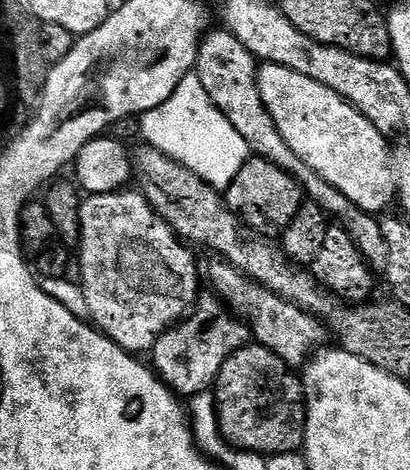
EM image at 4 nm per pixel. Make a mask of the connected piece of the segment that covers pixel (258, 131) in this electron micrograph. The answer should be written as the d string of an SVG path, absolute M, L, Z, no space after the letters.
M220 28L211 33L209 31L201 41L199 56L197 58L196 73L204 84L206 92L213 100L217 109L225 115L240 134L244 136L249 149L257 156L269 159L278 164L284 171L303 187L305 195L312 199L316 205L322 207L325 213L333 217L338 216L345 224L345 231L356 242L363 257L368 264L376 270L385 269L388 265L389 248L384 228L378 224L379 219L357 208L353 202L334 188L331 181L319 171L310 168L308 162L293 152L285 142L285 138L274 124L265 102L261 98L260 85L257 83L259 74L258 60L250 53L248 48L226 28Z

